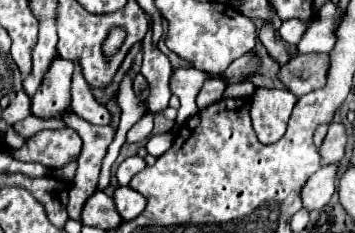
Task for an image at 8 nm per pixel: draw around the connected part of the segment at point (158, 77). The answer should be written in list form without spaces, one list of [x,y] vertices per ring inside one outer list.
[[[148,29],[144,41],[144,61],[142,61],[142,75],[150,83],[150,97],[146,101],[148,109],[158,113],[168,107],[172,97],[170,79],[172,79],[172,65],[166,55],[162,55],[156,47],[152,47],[152,29]]]

